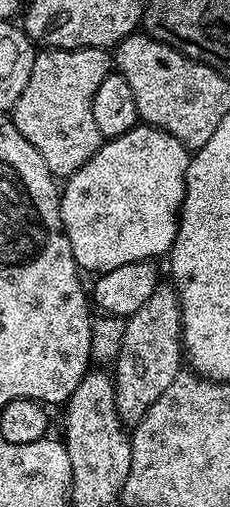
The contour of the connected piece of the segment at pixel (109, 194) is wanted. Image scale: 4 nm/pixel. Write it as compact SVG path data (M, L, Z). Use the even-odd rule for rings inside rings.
M138 124L123 136L102 141L95 156L69 175L60 191L61 219L82 271L96 276L135 260L168 255L181 220L190 157L189 147L175 136Z

